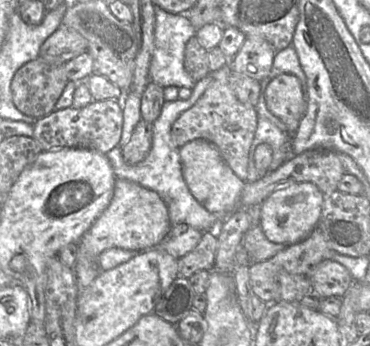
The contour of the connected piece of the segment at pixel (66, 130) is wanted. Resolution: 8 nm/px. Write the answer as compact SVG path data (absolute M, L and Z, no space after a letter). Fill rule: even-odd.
M118 99L94 100L82 108L55 109L38 118L33 124L34 138L43 151L69 148L84 148L107 153L119 145L122 136L123 109Z

